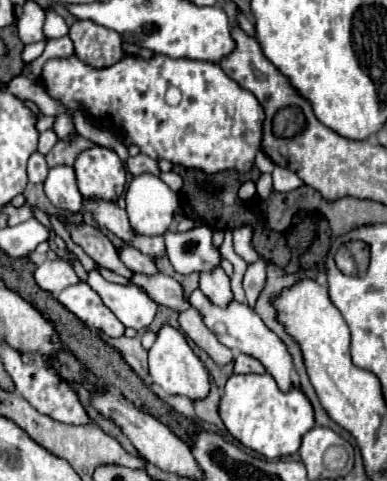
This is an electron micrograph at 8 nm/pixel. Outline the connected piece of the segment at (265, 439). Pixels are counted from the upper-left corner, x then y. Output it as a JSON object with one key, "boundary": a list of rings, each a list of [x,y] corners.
{"boundary":[[[233,374],[225,384],[219,414],[227,430],[243,446],[269,460],[295,454],[301,446],[303,434],[315,426],[313,408],[307,396],[299,388],[283,394],[271,374]]]}

